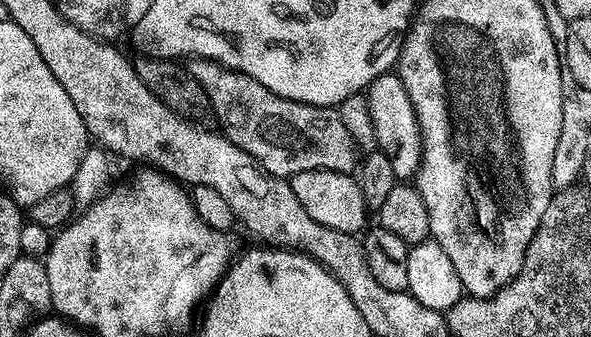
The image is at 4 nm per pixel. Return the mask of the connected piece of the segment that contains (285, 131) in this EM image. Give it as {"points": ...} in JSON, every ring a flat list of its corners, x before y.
{"points":[[193,58,188,61,187,67,195,82,203,86,207,98,211,98,216,123,221,123,220,131,231,143,239,146,239,150,254,156,264,172,292,178,299,172,319,168,333,172,354,171,355,149,336,107,320,108,288,100,267,90,263,82,236,72,234,68,225,68,216,60]]}

